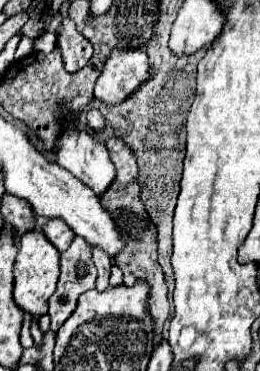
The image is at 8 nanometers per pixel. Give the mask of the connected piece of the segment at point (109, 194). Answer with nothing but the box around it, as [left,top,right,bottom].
[100,136,168,344]

